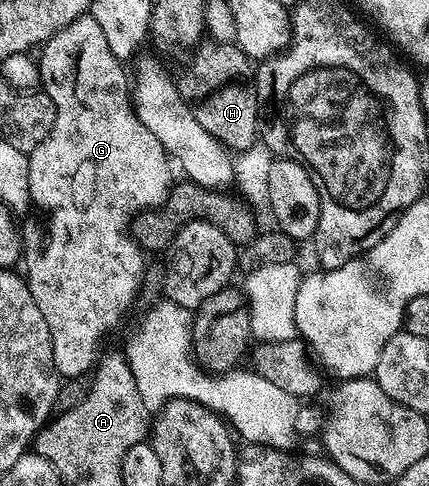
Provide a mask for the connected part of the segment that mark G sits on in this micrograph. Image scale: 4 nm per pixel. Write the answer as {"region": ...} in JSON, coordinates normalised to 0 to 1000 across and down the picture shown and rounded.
{"region":[[[214,33],[182,35],[168,47],[159,47],[159,56],[149,56],[121,76],[112,80],[105,93],[96,95],[93,111],[86,119],[89,144],[93,146],[93,163],[98,173],[93,177],[96,189],[105,198],[117,200],[121,212],[126,214],[126,226],[131,228],[131,245],[121,253],[121,270],[112,278],[112,286],[103,286],[103,294],[93,294],[93,302],[84,302],[84,311],[68,315],[70,333],[65,335],[65,385],[70,387],[70,420],[84,432],[91,430],[89,447],[91,455],[79,455],[72,459],[63,471],[54,469],[49,473],[47,486],[51,492],[51,510],[56,514],[56,547],[61,545],[61,556],[56,556],[56,568],[61,574],[61,586],[75,599],[75,615],[84,615],[84,632],[93,632],[93,648],[103,648],[103,656],[112,665],[112,681],[117,683],[117,704],[121,706],[121,730],[126,733],[126,751],[135,759],[135,774],[145,780],[161,780],[166,776],[182,776],[191,767],[210,767],[212,761],[221,757],[224,745],[231,741],[233,724],[228,726],[228,716],[238,710],[238,691],[245,689],[254,677],[266,677],[275,669],[275,658],[291,648],[303,636],[303,626],[317,619],[324,609],[331,574],[336,568],[336,543],[331,545],[331,529],[336,531],[333,514],[324,512],[322,504],[315,502],[310,486],[298,484],[298,473],[303,469],[305,453],[317,440],[329,438],[336,430],[357,430],[361,422],[382,418],[382,409],[396,397],[396,385],[401,379],[401,366],[396,366],[396,340],[401,348],[401,331],[387,313],[387,305],[373,294],[373,286],[364,286],[364,278],[354,278],[354,270],[345,270],[345,261],[336,261],[336,253],[326,253],[322,235],[308,214],[305,202],[298,198],[298,167],[294,175],[294,150],[289,144],[287,128],[275,126],[261,105],[252,99],[252,88],[242,82],[242,64],[233,64],[233,47],[224,47],[224,39]]]}

